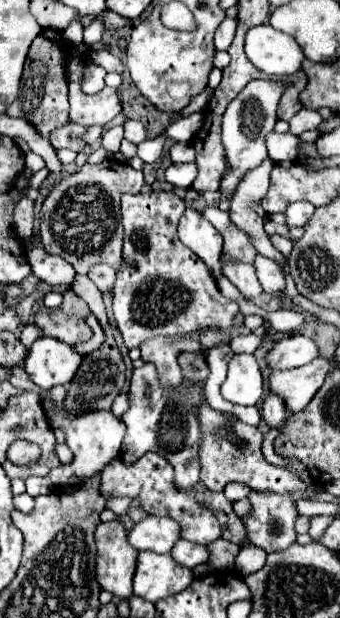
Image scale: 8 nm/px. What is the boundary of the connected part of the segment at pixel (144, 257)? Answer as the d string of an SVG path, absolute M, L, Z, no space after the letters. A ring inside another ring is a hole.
M152 190L152 192L142 192L142 194L124 194L122 196L122 226L124 226L124 258L126 266L120 268L116 276L116 286L114 286L114 316L118 330L124 338L124 344L128 348L138 348L144 340L154 338L154 336L172 336L172 334L186 334L196 328L230 328L232 318L238 312L238 304L232 304L232 300L224 298L216 286L216 280L212 274L208 274L208 268L192 250L188 250L178 234L178 218L182 216L184 210L184 200L180 200L174 192L166 190ZM130 262L136 264L136 268L130 266Z

